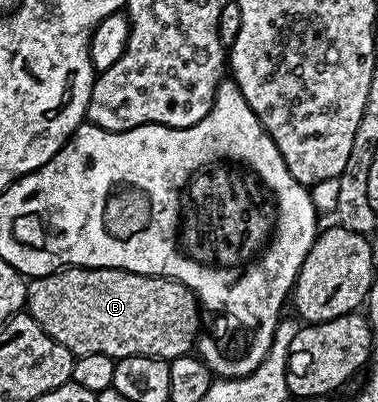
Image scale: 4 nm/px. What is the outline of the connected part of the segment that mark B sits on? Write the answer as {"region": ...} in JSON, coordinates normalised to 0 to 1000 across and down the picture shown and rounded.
{"region":[[[180,662],[175,669],[151,672],[127,687],[77,694],[69,704],[69,756],[63,771],[66,779],[85,786],[85,796],[95,796],[95,806],[106,806],[106,816],[116,816],[116,826],[127,826],[127,836],[138,836],[138,846],[148,846],[148,856],[169,856],[169,866],[180,866],[201,886],[265,876],[275,886],[304,896],[336,891],[339,886],[392,886],[394,891],[434,891],[447,896],[505,878],[529,841],[529,828],[524,831],[529,754],[524,739],[497,714],[452,692],[415,692],[399,682],[362,682],[360,677],[339,677],[336,672],[267,672],[265,667],[243,667],[241,662]]]}

